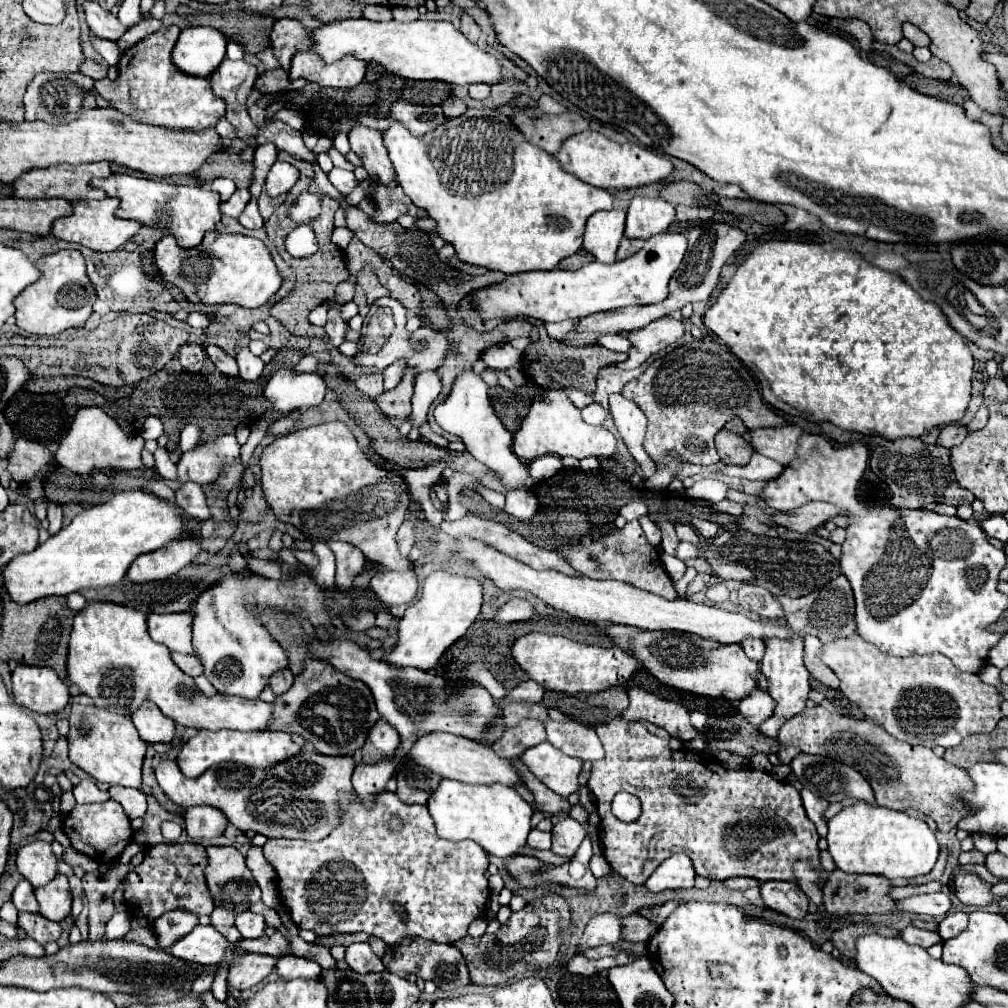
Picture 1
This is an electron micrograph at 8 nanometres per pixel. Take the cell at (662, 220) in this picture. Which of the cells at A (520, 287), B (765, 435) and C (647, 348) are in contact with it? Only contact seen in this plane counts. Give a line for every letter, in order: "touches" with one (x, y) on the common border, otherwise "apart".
A: touches (656, 234)
B: apart
C: apart

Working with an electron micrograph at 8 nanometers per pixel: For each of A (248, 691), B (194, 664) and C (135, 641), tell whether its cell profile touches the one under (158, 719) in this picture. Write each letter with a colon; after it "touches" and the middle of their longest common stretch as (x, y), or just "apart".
A: apart
B: apart
C: touches (158, 708)

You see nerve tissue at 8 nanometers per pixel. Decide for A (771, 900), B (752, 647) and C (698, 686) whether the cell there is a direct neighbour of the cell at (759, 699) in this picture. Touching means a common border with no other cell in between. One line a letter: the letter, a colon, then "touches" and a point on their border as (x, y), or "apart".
A: apart
B: apart
C: touches (746, 696)

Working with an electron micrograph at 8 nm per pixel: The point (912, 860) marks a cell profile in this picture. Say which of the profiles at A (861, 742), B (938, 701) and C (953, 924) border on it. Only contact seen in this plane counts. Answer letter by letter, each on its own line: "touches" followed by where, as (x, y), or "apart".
A: touches (889, 807)
B: apart
C: apart

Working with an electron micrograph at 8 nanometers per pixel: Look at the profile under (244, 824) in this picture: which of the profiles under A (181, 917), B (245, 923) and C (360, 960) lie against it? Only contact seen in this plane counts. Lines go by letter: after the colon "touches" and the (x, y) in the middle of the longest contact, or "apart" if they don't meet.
A: apart
B: apart
C: apart

